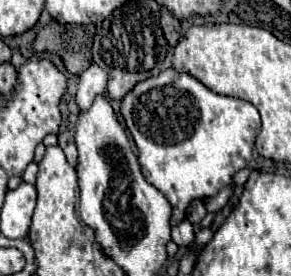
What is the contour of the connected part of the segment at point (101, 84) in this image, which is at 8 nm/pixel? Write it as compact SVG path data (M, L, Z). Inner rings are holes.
M91 64L85 72L81 72L77 84L77 96L75 96L79 110L89 108L89 104L93 104L97 96L105 94L105 86L107 86L107 72L97 64Z

